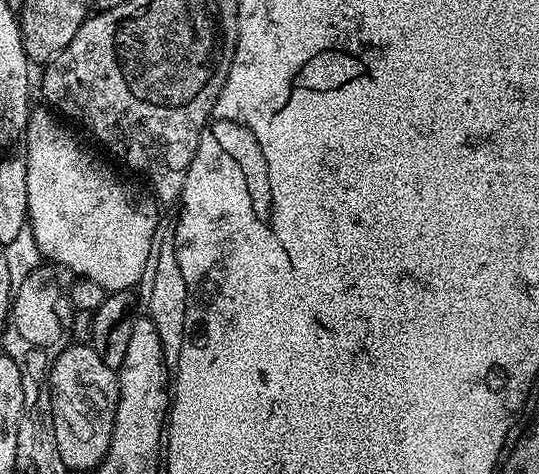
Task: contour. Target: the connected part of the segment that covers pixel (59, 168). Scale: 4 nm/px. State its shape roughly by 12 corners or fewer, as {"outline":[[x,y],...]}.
{"outline":[[63,126],[26,128],[27,229],[105,292],[154,258],[160,210]]}

